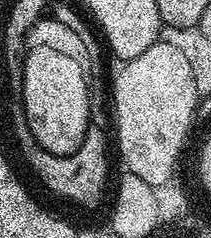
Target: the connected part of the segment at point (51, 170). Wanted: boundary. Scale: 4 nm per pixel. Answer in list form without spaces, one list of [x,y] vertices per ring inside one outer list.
[[[91,127],[87,129],[84,139],[80,143],[80,147],[76,147],[76,151],[72,151],[72,155],[52,155],[52,151],[48,151],[44,147],[40,147],[40,143],[32,135],[32,131],[26,133],[28,129],[22,129],[22,141],[17,144],[17,148],[22,153],[22,157],[26,160],[26,165],[42,180],[42,185],[50,193],[55,193],[58,197],[63,197],[66,201],[71,201],[74,205],[83,205],[84,208],[90,209],[93,205],[98,205],[102,201],[102,192],[106,189],[106,180],[110,177],[110,153],[112,157],[112,149],[106,146],[106,137],[101,128]]]

